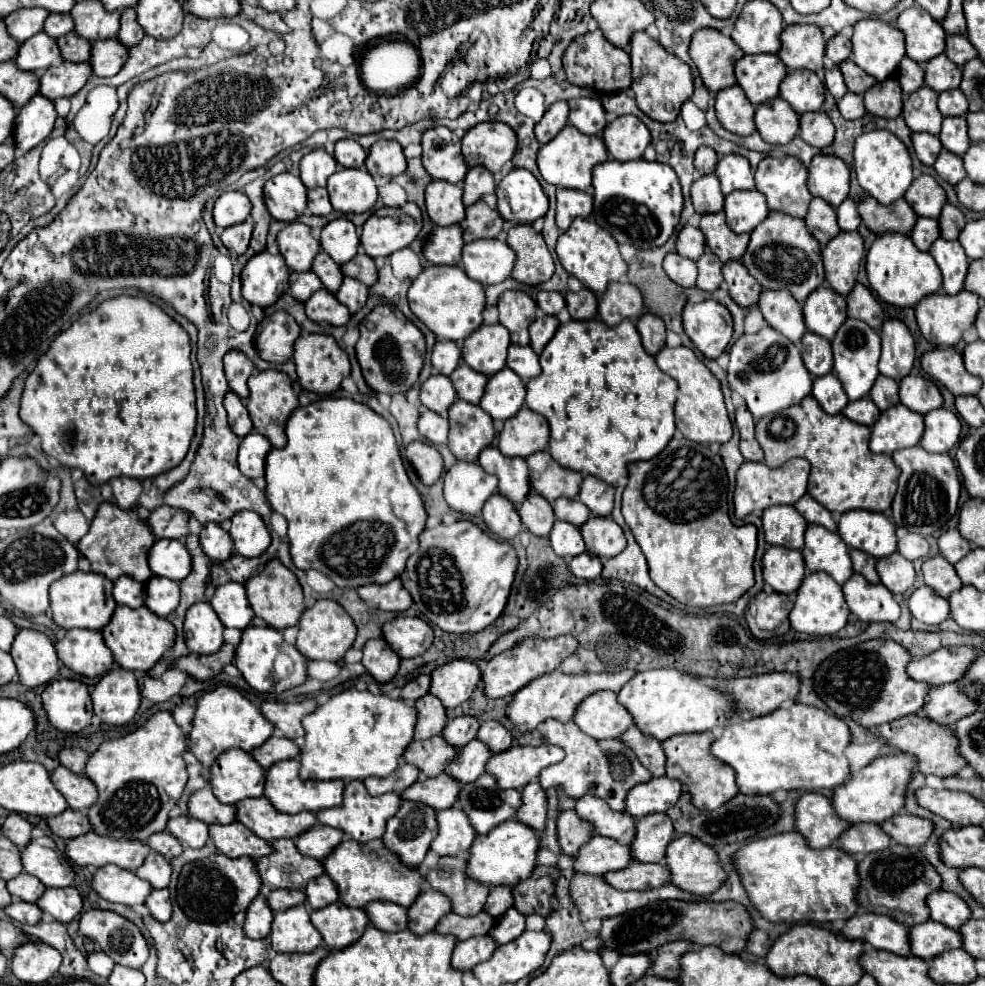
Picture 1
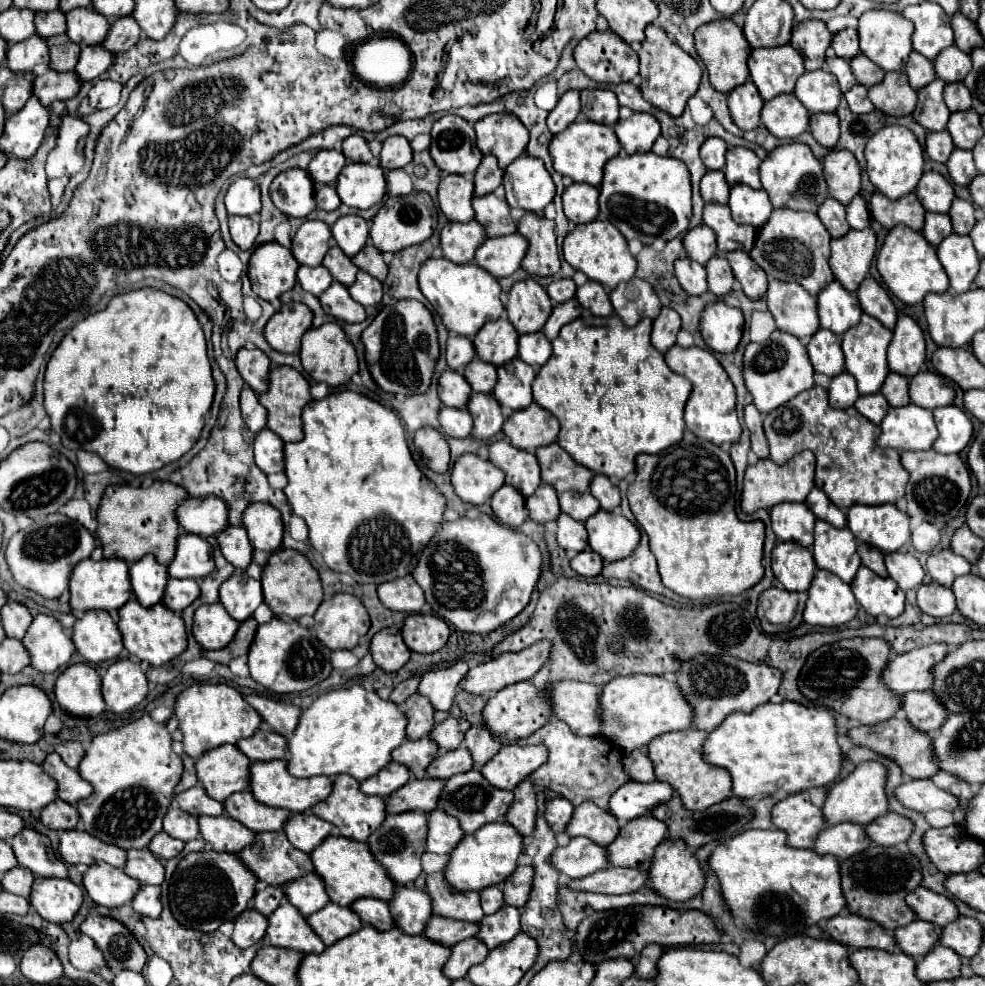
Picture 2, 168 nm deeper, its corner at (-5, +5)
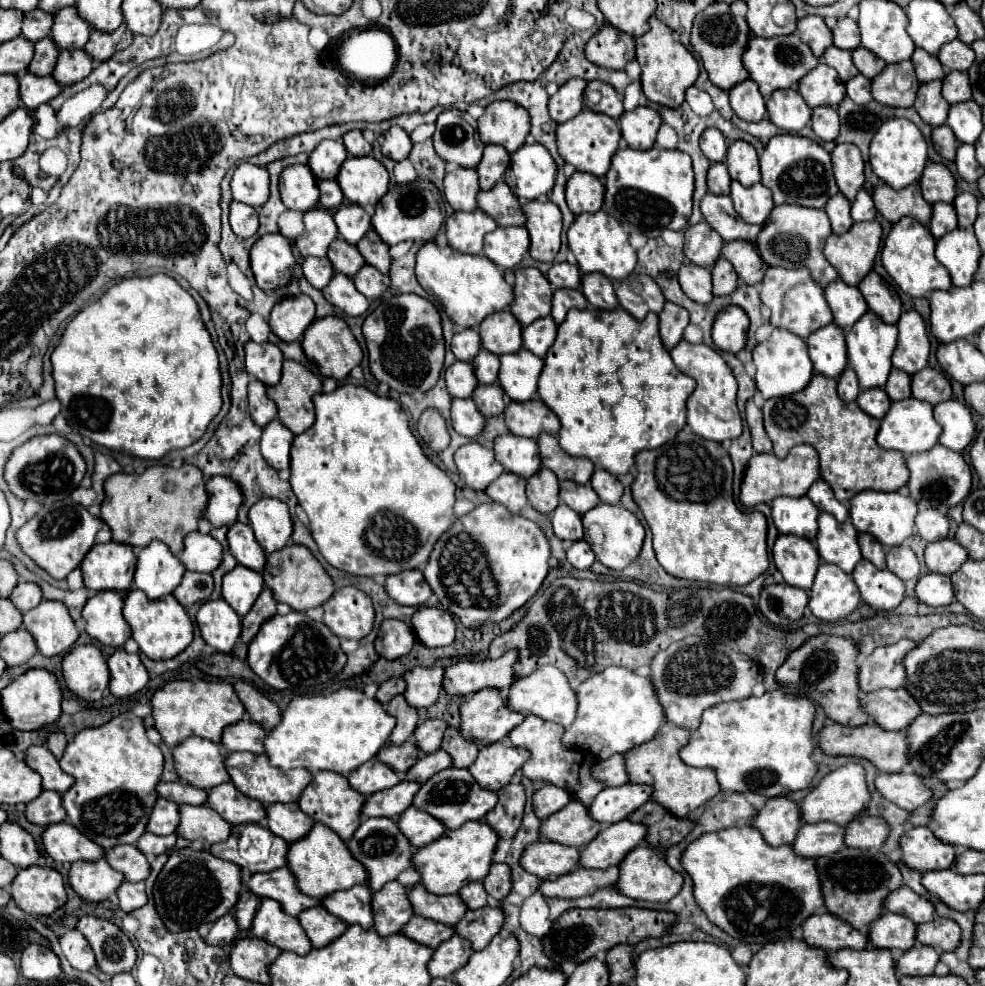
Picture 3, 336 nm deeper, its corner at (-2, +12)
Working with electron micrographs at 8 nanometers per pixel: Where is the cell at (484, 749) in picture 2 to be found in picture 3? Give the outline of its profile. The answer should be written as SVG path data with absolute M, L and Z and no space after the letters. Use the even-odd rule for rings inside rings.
M446 729L442 745L440 745L450 757L452 757L452 767L468 767L472 761L478 757L478 747L474 741L466 741L458 729Z

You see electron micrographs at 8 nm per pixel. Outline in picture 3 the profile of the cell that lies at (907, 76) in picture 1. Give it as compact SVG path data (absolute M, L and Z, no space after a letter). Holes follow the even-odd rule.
M924 49L914 51L912 63L914 63L916 77L918 77L920 83L928 83L928 81L934 81L934 79L944 79L944 75L946 75L940 61L934 55L926 53Z

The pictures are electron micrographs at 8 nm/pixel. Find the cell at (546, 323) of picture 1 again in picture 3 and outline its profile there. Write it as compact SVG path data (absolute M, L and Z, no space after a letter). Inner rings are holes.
M556 289L552 299L552 319L560 325L568 313L568 309L586 309L588 301L580 289Z

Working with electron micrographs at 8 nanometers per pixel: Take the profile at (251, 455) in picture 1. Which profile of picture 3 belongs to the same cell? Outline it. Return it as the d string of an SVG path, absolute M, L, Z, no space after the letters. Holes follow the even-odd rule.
M274 419L264 427L260 441L262 455L276 471L290 467L292 441L294 441L294 433L288 427L284 427L278 419Z

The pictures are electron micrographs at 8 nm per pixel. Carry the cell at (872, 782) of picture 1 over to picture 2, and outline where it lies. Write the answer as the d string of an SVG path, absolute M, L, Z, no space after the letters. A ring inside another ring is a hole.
M861 762L847 778L835 782L823 802L823 816L829 824L839 822L855 822L855 824L869 824L871 820L887 814L887 768L881 762Z

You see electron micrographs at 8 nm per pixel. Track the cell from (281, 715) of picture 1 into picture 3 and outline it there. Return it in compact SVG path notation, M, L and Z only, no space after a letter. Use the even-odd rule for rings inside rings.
M236 681L234 691L252 721L256 721L258 725L262 725L266 729L272 729L274 725L278 725L280 709L268 697L264 697L260 691L256 691L252 685L248 685L244 681Z

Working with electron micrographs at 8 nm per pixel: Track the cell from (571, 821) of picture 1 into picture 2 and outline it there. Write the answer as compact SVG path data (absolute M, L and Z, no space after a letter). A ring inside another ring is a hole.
M553 798L547 802L545 818L555 834L565 832L567 822L571 820L571 814L573 814L573 804L567 798Z

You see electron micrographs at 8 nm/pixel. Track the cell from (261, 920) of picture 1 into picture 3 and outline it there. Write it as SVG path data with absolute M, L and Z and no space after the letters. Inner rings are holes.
M228 913L228 915L220 917L212 925L212 929L204 937L204 941L208 941L208 945L220 945L220 947L224 947L224 945L228 945L228 943L232 943L236 939L236 933L238 933L238 925L234 921L234 915Z

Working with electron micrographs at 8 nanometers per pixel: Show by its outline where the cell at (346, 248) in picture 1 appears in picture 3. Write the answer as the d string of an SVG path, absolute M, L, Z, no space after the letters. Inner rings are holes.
M346 205L334 213L338 233L352 245L356 245L370 229L370 215L360 205Z

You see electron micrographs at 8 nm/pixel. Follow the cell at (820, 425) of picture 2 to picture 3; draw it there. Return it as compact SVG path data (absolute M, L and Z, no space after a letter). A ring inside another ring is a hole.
M816 373L804 391L764 403L764 427L774 443L774 455L782 459L794 445L810 441L820 455L822 479L840 501L850 501L856 493L866 489L898 491L910 477L904 455L878 447L876 433L880 421L868 417L856 403L844 403L836 393L836 385L836 379Z

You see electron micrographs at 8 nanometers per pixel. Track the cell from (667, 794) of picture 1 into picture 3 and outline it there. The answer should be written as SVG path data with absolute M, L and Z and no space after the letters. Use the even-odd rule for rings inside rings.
M620 785L620 787L608 787L602 789L592 805L588 807L590 817L596 823L616 823L626 819L632 811L636 811L640 805L644 805L652 795L652 787L648 785Z

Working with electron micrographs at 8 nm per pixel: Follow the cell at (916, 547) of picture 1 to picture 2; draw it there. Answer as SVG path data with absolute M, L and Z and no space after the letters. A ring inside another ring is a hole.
M923 522L911 532L911 542L917 552L931 552L939 544L939 530L933 524Z

